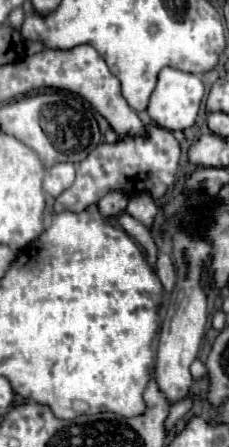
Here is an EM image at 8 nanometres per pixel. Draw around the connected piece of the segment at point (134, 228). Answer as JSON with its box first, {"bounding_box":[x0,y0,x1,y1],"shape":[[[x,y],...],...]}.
{"bounding_box":[118,212,156,266],"shape":[[[126,212],[120,214],[118,222],[120,222],[120,226],[122,226],[132,238],[136,238],[136,240],[146,248],[148,262],[154,266],[154,264],[156,264],[156,242],[154,242],[154,238],[152,238],[152,234],[150,234],[138,220],[132,220],[132,216],[128,216]]]}

